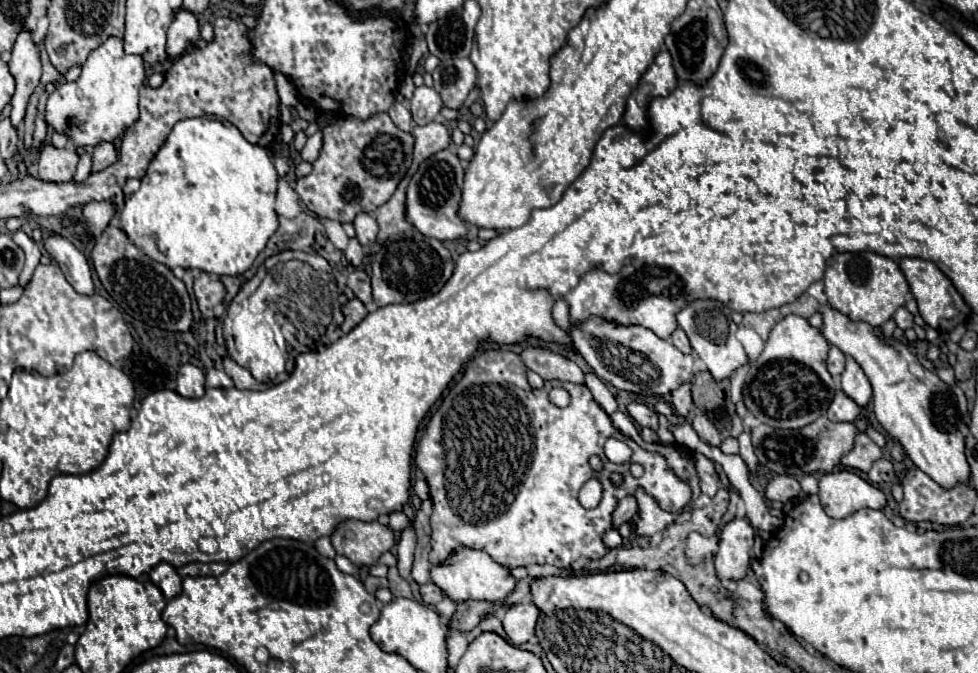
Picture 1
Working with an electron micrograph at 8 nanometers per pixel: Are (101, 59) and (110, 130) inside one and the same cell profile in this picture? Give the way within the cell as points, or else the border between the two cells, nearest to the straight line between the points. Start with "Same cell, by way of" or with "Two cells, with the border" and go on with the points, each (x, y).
Same cell, by way of (109, 121)

